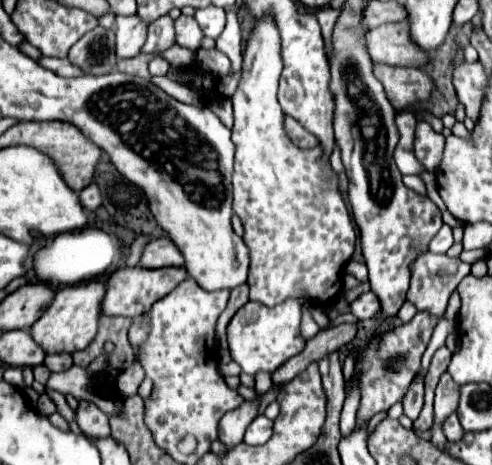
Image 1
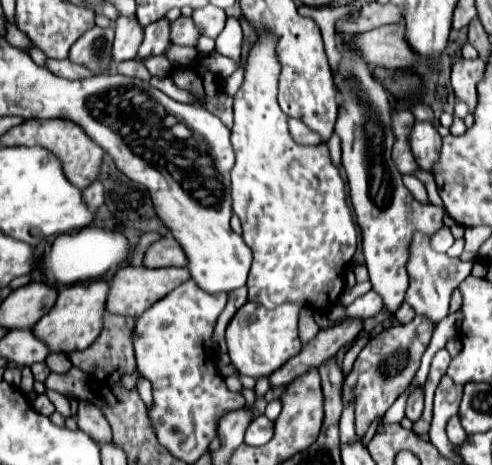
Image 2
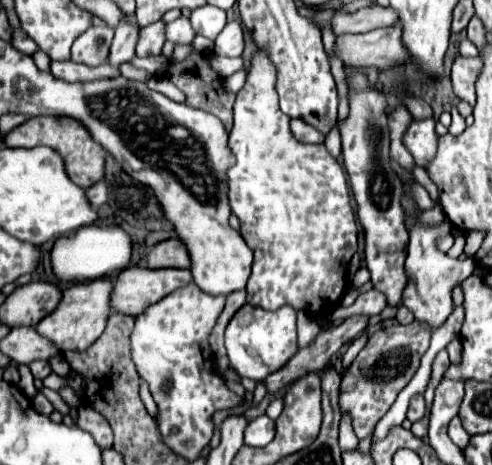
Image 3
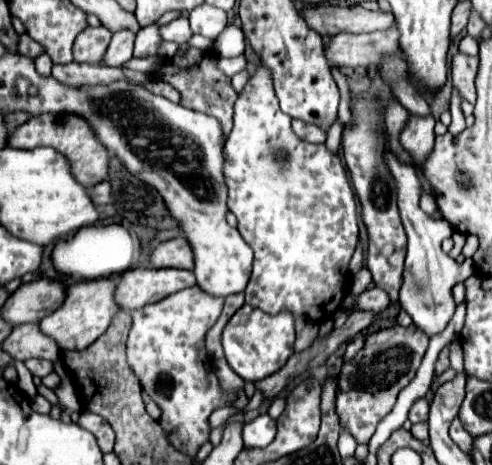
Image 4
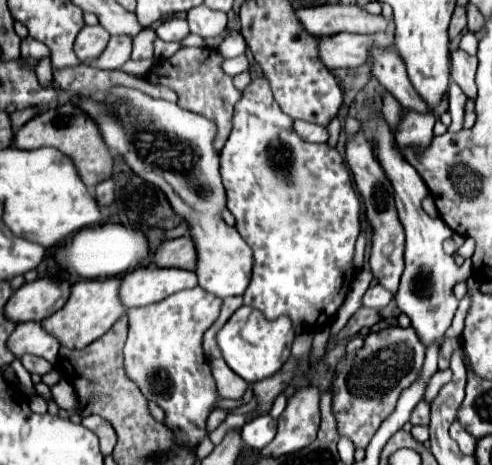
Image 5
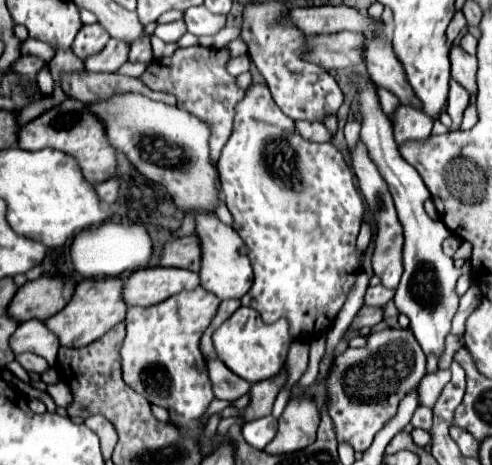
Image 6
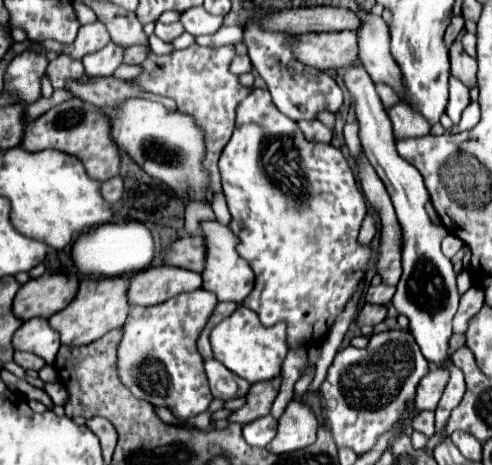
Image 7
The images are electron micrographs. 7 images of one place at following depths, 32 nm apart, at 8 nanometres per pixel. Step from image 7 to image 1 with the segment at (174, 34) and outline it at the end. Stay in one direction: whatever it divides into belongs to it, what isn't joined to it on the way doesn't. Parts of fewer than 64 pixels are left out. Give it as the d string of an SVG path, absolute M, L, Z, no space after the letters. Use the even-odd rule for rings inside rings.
M180 16L174 22L174 30L176 30L176 44L186 46L190 50L200 48L200 40L204 38L204 34L192 16Z

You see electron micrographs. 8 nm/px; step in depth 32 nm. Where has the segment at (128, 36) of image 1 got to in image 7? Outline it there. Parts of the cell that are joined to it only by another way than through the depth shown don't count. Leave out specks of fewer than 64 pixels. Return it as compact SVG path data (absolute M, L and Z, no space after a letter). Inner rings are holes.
M110 42L108 48L102 48L102 50L94 52L94 54L86 54L82 58L84 72L88 76L92 76L92 78L112 76L112 72L122 64L122 52L124 52L124 48Z

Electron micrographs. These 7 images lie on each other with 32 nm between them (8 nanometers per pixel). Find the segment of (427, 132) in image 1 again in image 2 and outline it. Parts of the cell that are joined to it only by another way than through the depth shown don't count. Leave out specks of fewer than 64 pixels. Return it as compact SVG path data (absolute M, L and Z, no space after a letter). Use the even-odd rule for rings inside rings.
M416 122L410 130L410 150L418 162L420 168L430 170L432 164L438 158L438 150L440 150L440 134L436 132L432 122Z

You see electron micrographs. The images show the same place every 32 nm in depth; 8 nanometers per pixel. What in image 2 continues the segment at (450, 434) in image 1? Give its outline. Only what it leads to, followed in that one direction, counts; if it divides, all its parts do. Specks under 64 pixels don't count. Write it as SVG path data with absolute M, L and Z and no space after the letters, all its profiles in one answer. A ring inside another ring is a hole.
M452 416L452 418L450 418L450 422L448 422L448 426L446 426L446 434L448 434L450 442L456 444L456 446L462 446L464 440L468 438L468 434L464 432L464 428L462 428L458 416Z

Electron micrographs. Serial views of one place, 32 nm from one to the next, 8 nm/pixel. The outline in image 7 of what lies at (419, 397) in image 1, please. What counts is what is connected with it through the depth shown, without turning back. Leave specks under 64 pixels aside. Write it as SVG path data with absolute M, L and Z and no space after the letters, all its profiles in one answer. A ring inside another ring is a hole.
M420 412L420 414L416 414L416 418L414 418L414 422L412 422L412 428L416 430L416 432L422 432L426 438L430 438L430 436L434 436L434 412Z

